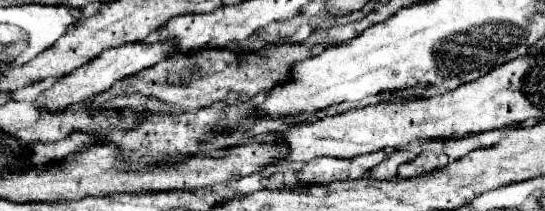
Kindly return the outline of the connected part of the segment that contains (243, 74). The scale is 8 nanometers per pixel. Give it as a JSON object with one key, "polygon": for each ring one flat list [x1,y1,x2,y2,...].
{"polygon":[[282,45,282,47,268,47,258,53,244,53,238,55,234,51,198,51,192,55,174,53,162,63,144,69,128,79,120,79,114,83,112,89,94,97,94,109,114,109,114,111,130,111,136,117,134,125,156,117,156,115,180,115,180,113,194,113,202,107,210,107,212,103,236,103,248,101,260,91,270,91,276,83,288,79,288,69,302,59,308,59,312,53,302,45]]}

